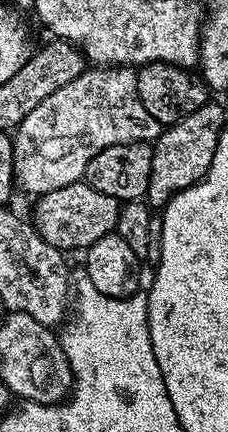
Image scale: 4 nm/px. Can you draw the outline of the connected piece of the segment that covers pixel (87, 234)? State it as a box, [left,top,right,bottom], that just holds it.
[35,182,120,254]

